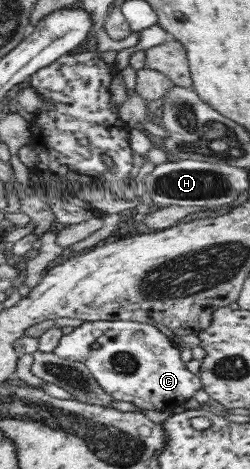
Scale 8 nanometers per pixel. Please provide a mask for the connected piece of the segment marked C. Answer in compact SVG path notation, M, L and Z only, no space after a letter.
M87 321L80 324L77 328L74 328L69 334L64 334L64 337L60 340L58 347L55 351L60 357L65 360L82 362L88 366L88 369L92 372L94 378L96 378L100 385L105 389L106 393L109 393L114 399L120 401L128 401L141 409L149 409L154 411L175 411L177 408L182 407L187 403L191 397L196 395L198 389L203 389L203 381L199 374L194 374L188 371L186 364L182 361L182 355L180 355L180 348L176 343L172 341L172 338L168 338L158 327L150 324L143 324L135 321Z

